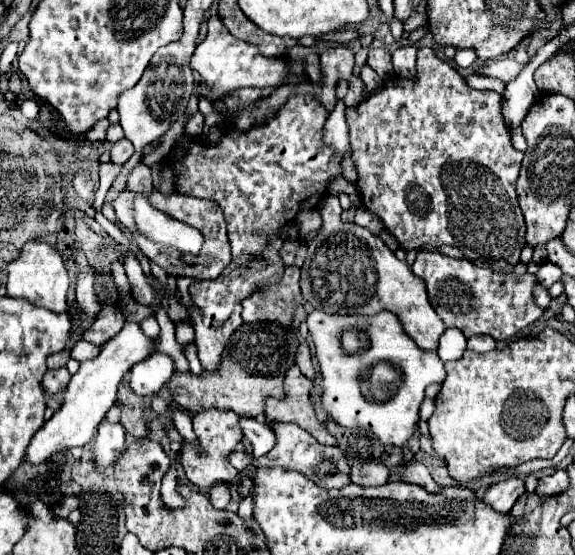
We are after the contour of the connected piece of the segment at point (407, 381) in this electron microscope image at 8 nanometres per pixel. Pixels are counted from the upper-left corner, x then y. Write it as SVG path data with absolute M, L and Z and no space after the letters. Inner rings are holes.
M314 309L308 315L306 323L316 345L316 359L322 375L320 403L324 411L342 427L372 431L382 445L404 447L416 431L420 419L420 405L424 401L424 389L430 383L440 383L446 377L444 363L438 359L438 353L414 347L414 341L402 331L402 325L398 323L396 315L354 317L354 315L328 315L322 309ZM352 327L366 333L368 347L354 355L346 355L340 349L340 333ZM378 361L388 361L394 367L398 367L402 371L402 385L398 393L386 401L368 401L360 388L360 371L362 367L372 367Z

